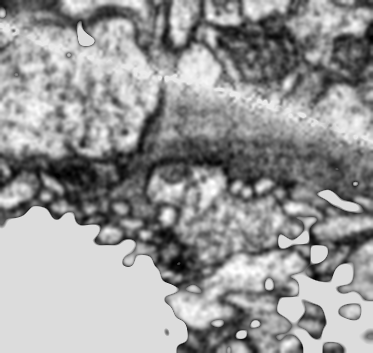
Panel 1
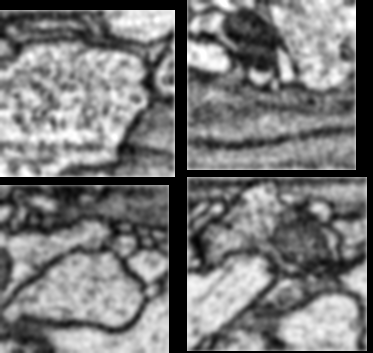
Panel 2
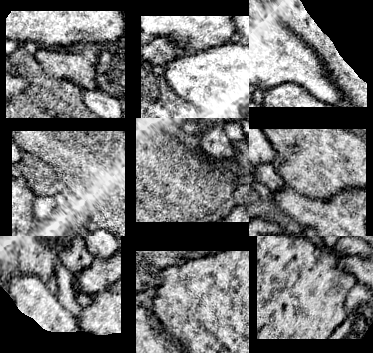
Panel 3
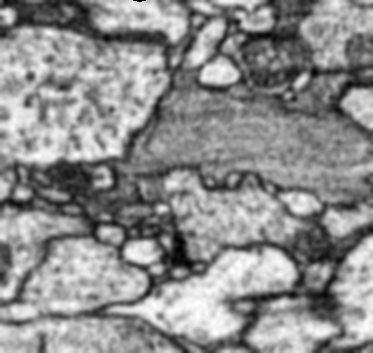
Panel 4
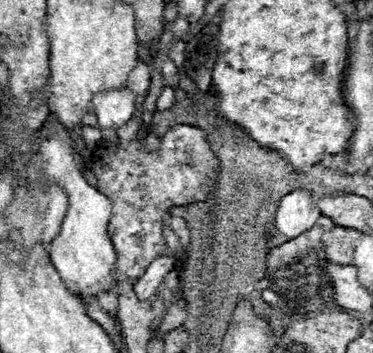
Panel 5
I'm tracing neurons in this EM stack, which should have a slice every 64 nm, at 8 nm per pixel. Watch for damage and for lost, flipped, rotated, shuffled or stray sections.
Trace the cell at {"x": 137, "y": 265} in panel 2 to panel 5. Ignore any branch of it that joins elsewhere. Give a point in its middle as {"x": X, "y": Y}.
{"x": 112, "y": 108}

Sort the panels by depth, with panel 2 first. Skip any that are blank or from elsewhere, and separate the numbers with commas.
2, 3, 4, 1, 5

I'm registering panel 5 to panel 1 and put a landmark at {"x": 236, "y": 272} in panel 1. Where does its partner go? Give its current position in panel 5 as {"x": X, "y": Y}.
{"x": 87, "y": 206}

